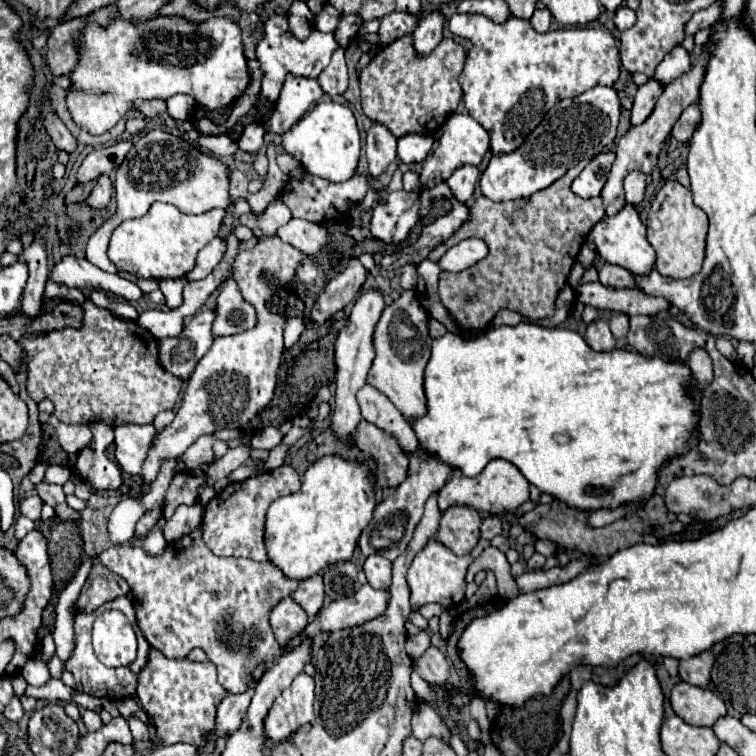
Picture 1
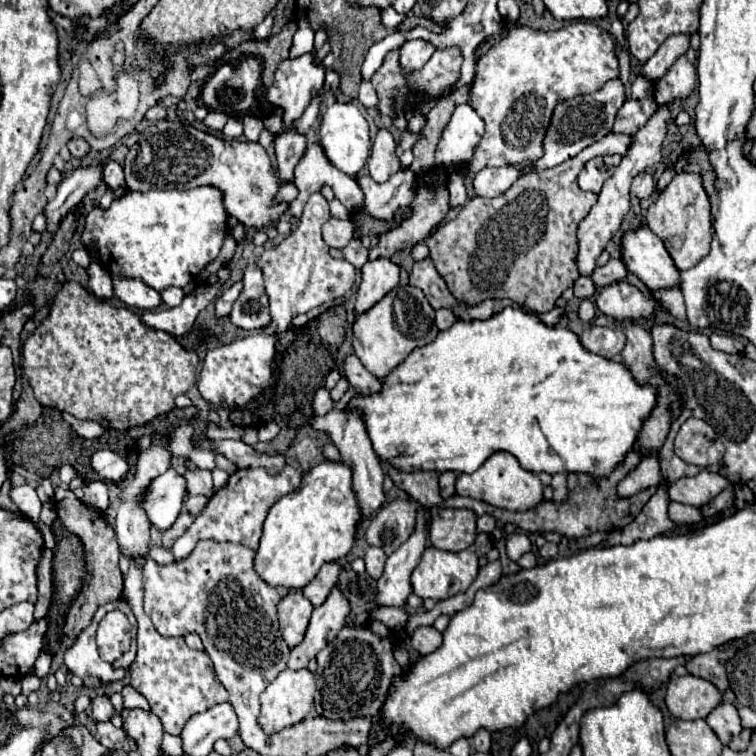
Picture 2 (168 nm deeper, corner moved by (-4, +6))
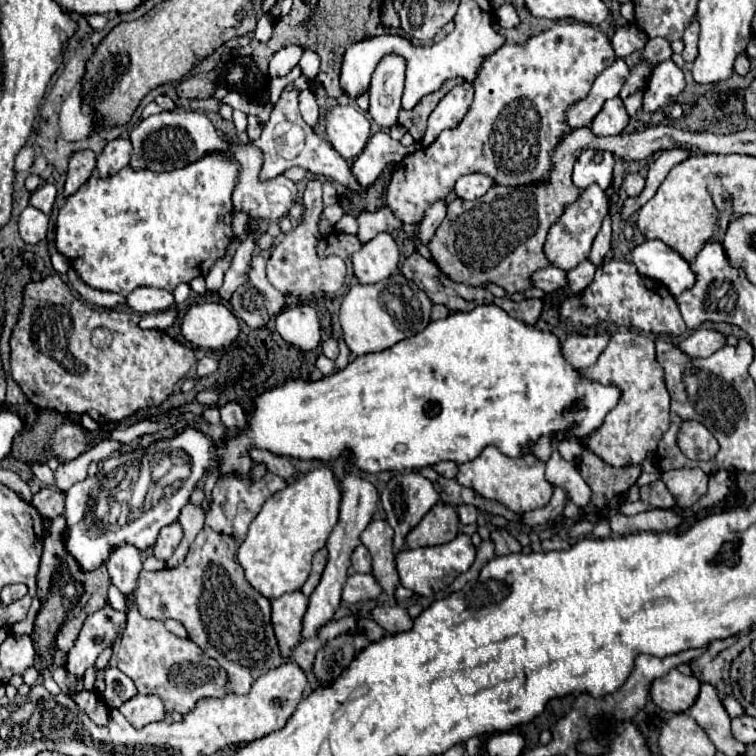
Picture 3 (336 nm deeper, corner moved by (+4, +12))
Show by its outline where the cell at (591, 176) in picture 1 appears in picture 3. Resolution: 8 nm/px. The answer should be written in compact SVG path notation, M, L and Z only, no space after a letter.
M585 150L573 168L573 184L577 188L587 188L589 184L599 184L603 190L609 186L613 176L615 158L605 150Z

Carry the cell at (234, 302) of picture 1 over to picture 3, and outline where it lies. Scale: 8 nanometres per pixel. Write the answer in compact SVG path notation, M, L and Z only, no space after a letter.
M261 254L251 258L249 280L241 284L229 300L235 316L251 328L265 326L269 318L277 316L285 306L285 296L281 296L281 292L277 292L265 276L265 262L267 260Z

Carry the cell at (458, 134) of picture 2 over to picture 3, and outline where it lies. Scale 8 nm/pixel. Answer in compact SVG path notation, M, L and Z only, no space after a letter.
M469 82L455 86L431 112L429 122L427 122L427 132L421 140L421 146L423 148L431 146L443 130L451 130L451 128L459 126L459 122L469 112L471 102L473 102L473 86Z

